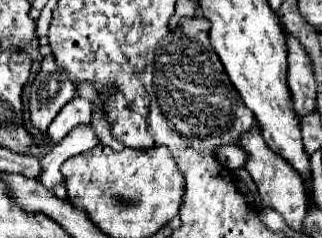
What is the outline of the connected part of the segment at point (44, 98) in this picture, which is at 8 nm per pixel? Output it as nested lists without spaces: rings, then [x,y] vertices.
[[[53,55],[43,57],[41,69],[33,79],[29,93],[29,115],[31,123],[45,133],[51,119],[59,113],[59,109],[75,97],[75,85],[67,77],[65,69],[55,63]]]

